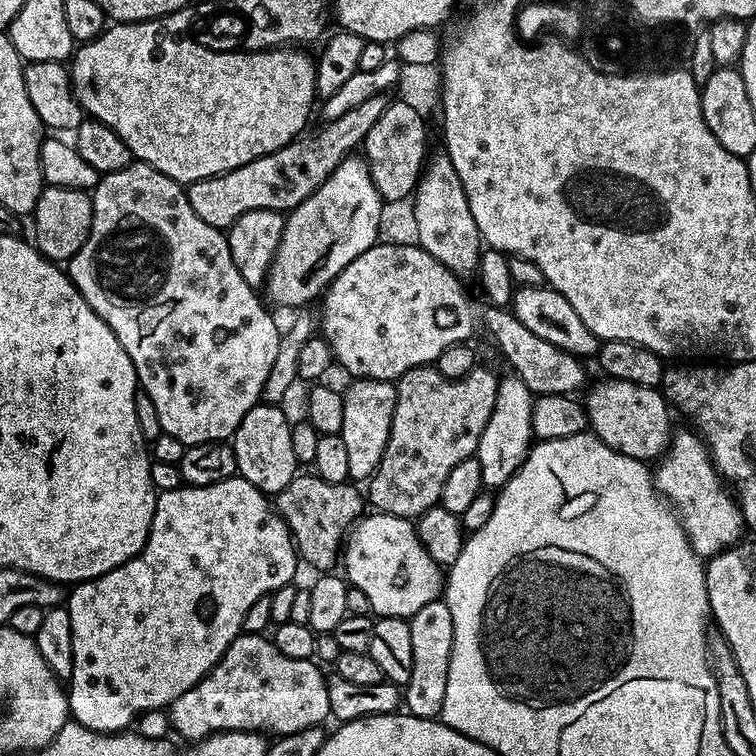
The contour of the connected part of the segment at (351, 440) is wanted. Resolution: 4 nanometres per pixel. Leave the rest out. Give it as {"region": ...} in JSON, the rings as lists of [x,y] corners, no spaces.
{"region":[[[357,379],[349,386],[348,392],[343,393],[343,397],[342,430],[338,435],[342,442],[346,442],[351,479],[364,482],[376,473],[378,462],[382,462],[382,454],[390,438],[390,422],[394,418],[396,386],[386,380]]]}

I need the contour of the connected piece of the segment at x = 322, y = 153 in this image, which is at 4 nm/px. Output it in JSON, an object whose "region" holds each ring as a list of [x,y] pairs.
{"region":[[[387,95],[366,98],[354,110],[342,114],[342,118],[327,121],[321,132],[313,136],[301,135],[291,144],[282,146],[270,154],[260,156],[254,162],[246,162],[246,166],[238,166],[221,176],[211,176],[205,180],[195,180],[187,185],[186,191],[190,206],[194,206],[194,214],[202,218],[210,226],[227,230],[242,214],[250,210],[274,210],[284,212],[298,207],[330,174],[363,145],[366,134],[374,127],[374,122],[382,118],[388,109],[390,100]]]}

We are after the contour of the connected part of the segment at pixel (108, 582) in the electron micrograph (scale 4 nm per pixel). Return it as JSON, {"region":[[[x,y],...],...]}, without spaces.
{"region":[[[237,474],[222,482],[214,482],[210,486],[197,488],[181,486],[169,492],[159,493],[152,525],[148,531],[148,540],[141,552],[133,560],[127,560],[122,566],[98,578],[75,585],[67,593],[66,607],[70,614],[70,630],[74,638],[74,666],[70,677],[72,685],[69,683],[66,688],[71,719],[91,731],[119,733],[131,729],[132,723],[143,712],[152,712],[155,708],[167,709],[178,697],[186,694],[200,679],[207,676],[208,671],[222,658],[222,654],[226,654],[228,647],[235,642],[237,636],[241,635],[246,610],[250,610],[250,606],[254,606],[258,598],[271,596],[282,586],[293,583],[297,579],[296,564],[298,565],[298,553],[284,521],[277,516],[269,497],[258,491],[243,476]]]}

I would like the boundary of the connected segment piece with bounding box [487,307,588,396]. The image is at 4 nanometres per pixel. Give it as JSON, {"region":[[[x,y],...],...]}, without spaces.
{"region":[[[489,307],[488,311],[488,332],[492,335],[494,343],[500,347],[502,355],[508,359],[511,371],[521,380],[536,396],[546,394],[562,394],[572,396],[580,387],[585,387],[584,379],[588,372],[584,369],[585,361],[579,356],[570,354],[550,342],[546,338],[538,338],[538,334],[526,330],[522,322],[511,311],[503,308]]]}

